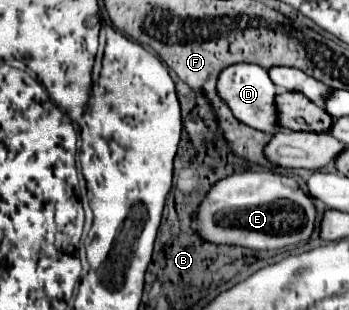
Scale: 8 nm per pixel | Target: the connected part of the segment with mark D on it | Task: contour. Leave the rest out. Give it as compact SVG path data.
M238 63L238 65L228 65L228 69L222 69L222 73L218 75L218 95L226 101L226 105L232 109L234 117L254 129L260 131L274 131L276 125L276 105L274 105L274 97L276 97L276 87L268 77L268 71L264 67L258 65L250 65L250 63Z

